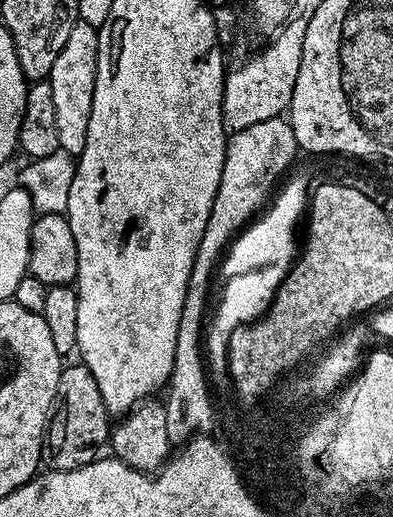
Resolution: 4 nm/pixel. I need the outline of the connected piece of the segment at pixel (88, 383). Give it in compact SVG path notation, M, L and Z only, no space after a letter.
M67 363L60 374L58 399L44 437L44 456L55 472L71 472L99 459L101 448L107 447L112 431L112 414L100 398L100 386L85 364Z

